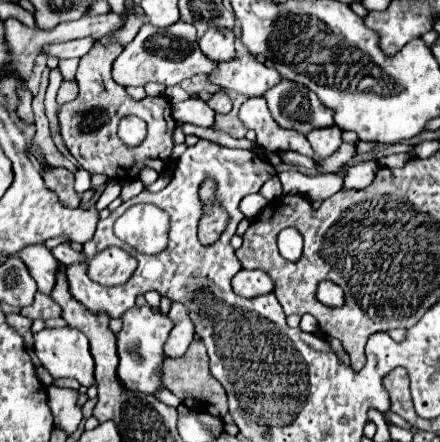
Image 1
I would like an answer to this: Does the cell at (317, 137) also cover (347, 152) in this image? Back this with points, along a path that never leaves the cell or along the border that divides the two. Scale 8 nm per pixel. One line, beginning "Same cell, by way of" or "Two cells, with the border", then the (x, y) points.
Two cells, with the border (317, 161), (329, 159), (335, 152), (339, 151), (339, 148), (342, 146), (342, 143)

